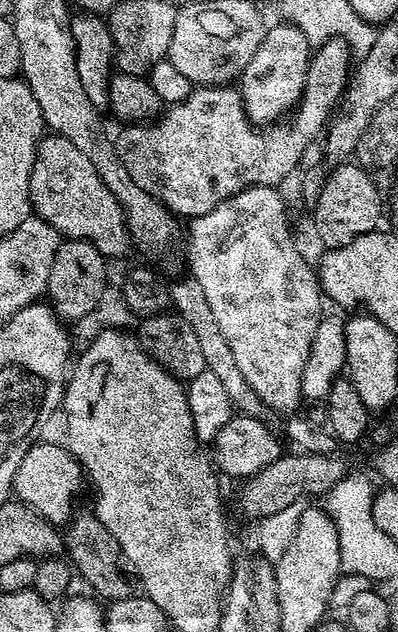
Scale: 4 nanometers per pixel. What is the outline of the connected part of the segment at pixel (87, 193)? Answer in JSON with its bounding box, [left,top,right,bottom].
[30,133,134,259]

